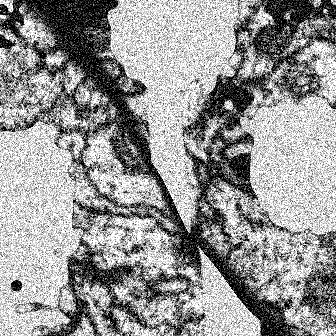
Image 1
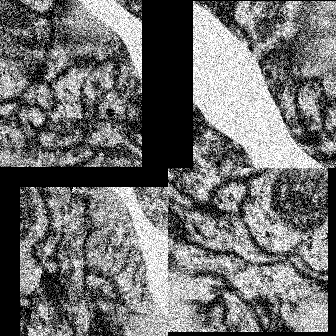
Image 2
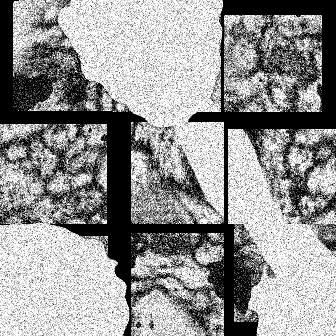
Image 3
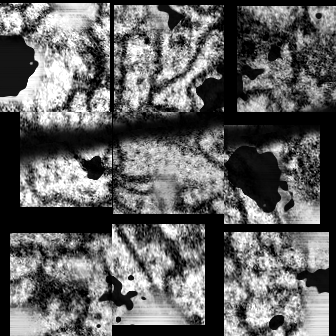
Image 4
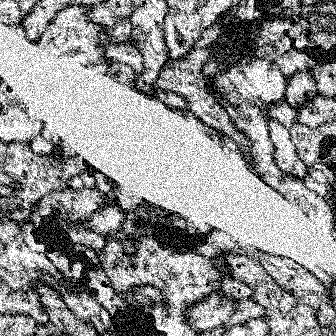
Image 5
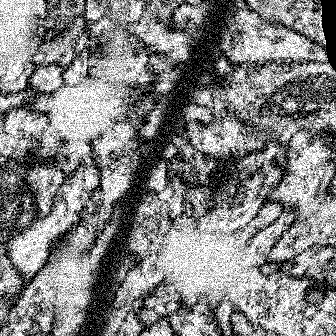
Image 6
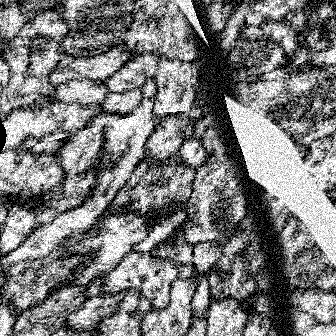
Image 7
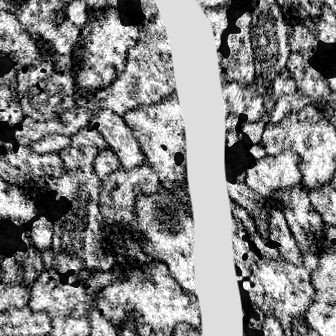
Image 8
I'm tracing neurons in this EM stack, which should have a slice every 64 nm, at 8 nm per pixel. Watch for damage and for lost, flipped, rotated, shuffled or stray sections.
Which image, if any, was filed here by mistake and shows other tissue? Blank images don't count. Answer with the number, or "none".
none

